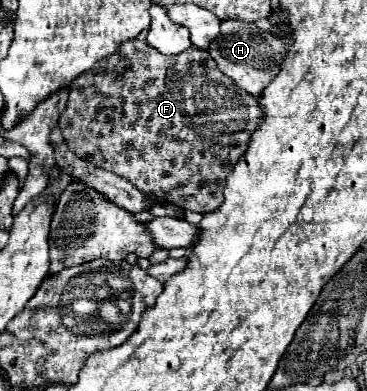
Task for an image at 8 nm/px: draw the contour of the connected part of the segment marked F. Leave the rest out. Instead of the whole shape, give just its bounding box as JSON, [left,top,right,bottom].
[59,40,263,214]

